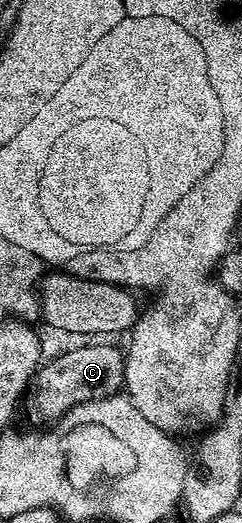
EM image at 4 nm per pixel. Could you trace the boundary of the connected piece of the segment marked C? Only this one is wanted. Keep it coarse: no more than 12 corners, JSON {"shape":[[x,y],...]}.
{"shape":[[90,341],[43,362],[24,399],[34,425],[119,394],[123,348]]}

